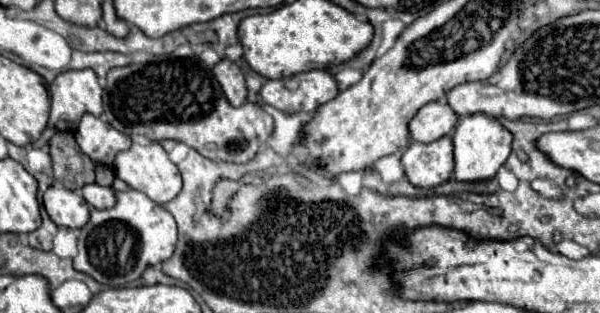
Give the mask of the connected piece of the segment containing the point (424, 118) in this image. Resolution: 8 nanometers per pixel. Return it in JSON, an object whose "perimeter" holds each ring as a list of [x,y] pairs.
{"perimeter":[[[445,101],[427,103],[411,119],[411,125],[409,125],[411,139],[419,141],[419,143],[437,141],[445,135],[451,135],[457,121],[459,121],[459,115]]]}

